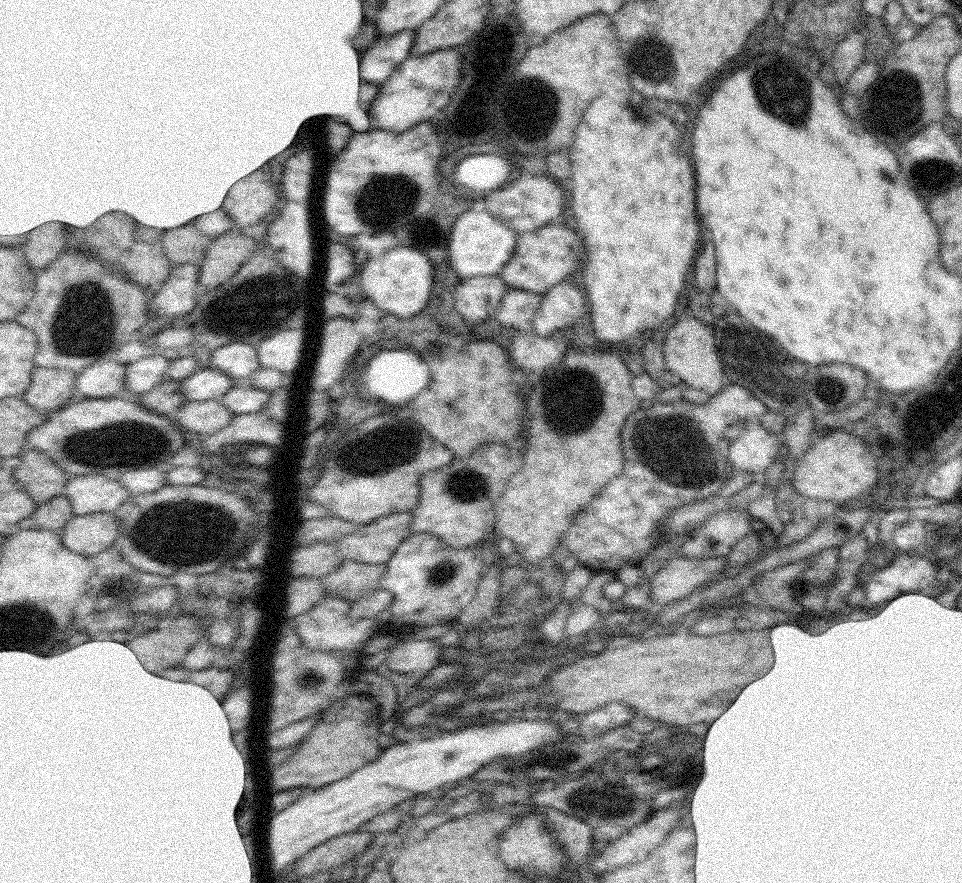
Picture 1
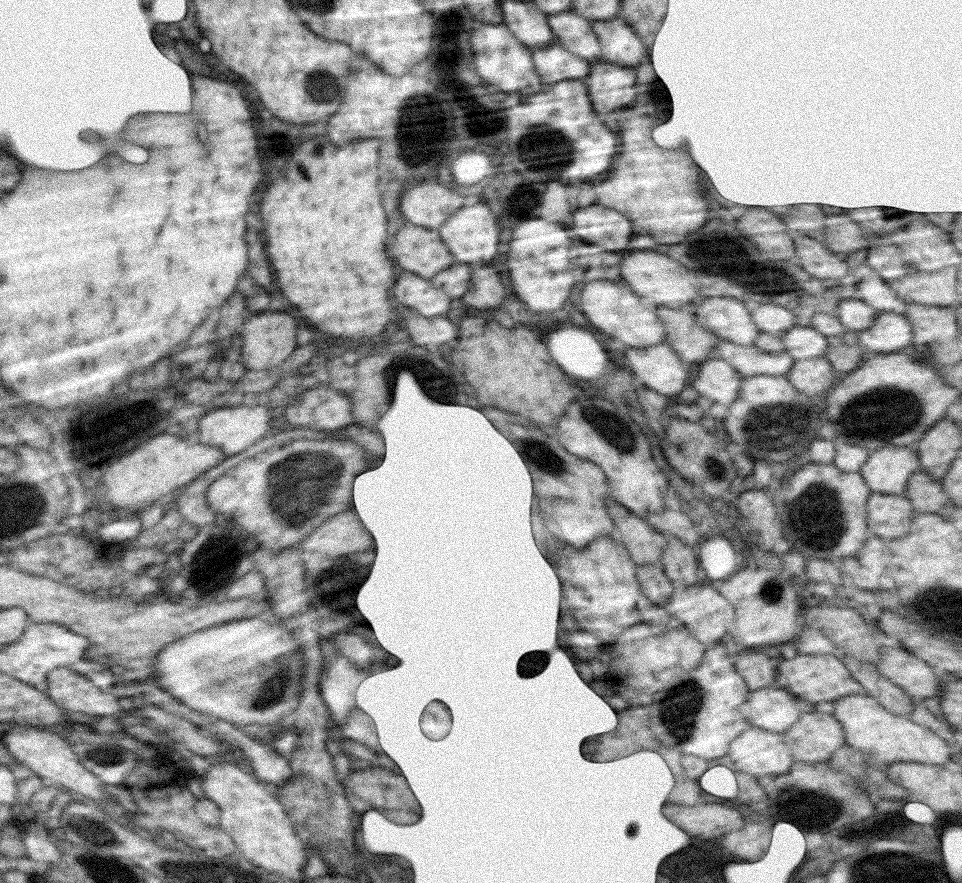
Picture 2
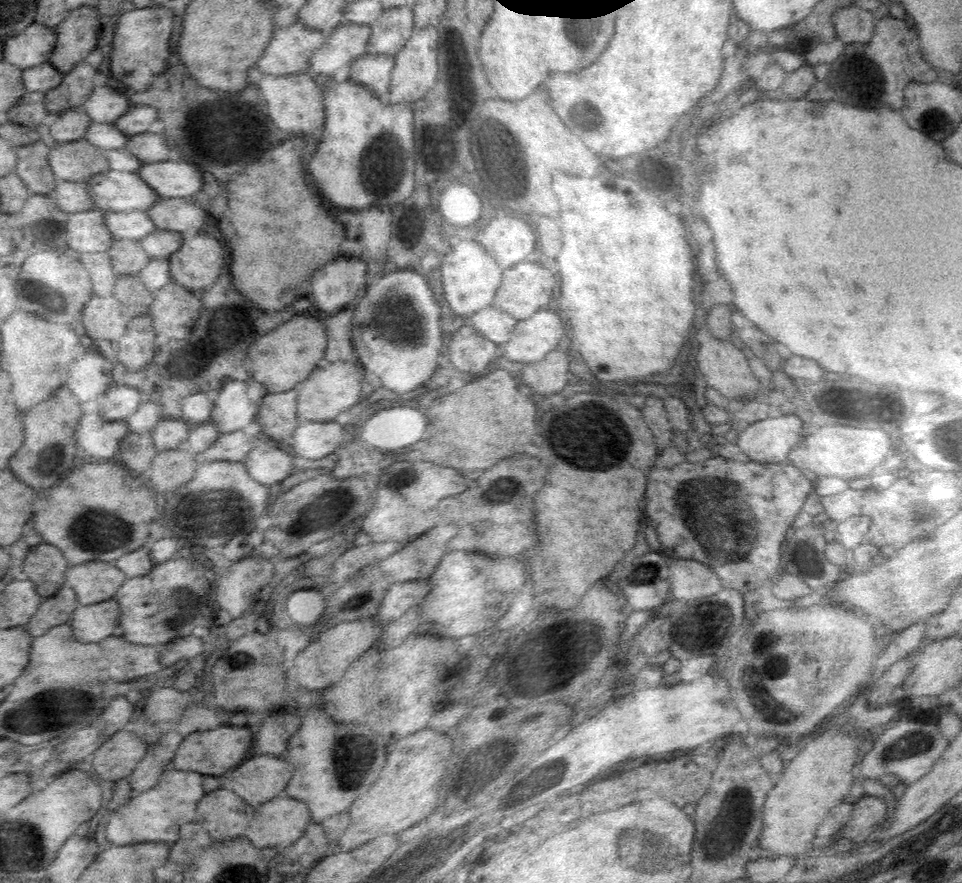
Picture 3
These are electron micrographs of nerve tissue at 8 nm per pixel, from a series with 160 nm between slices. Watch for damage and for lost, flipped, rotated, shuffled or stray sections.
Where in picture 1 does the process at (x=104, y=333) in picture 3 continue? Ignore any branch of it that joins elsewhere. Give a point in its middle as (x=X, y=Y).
(x=142, y=263)

